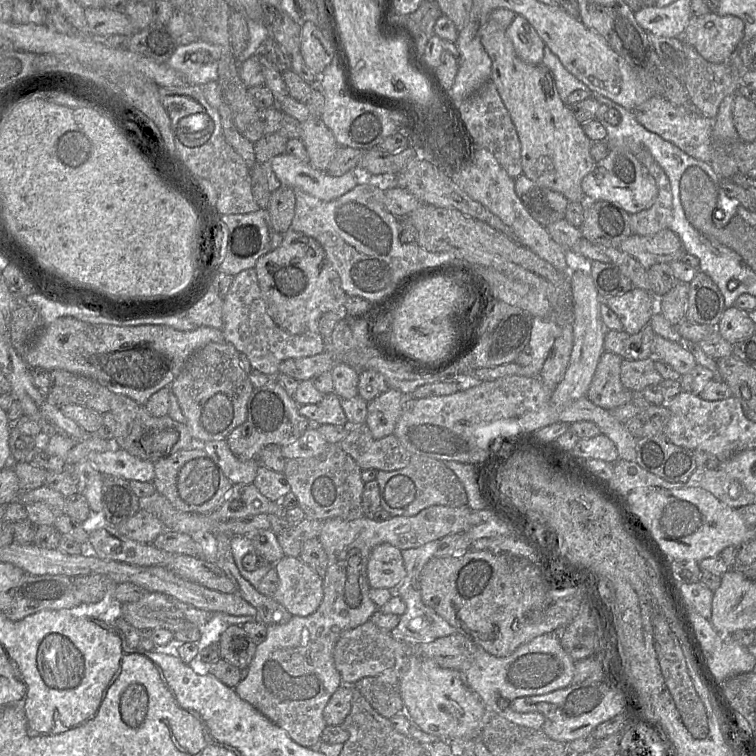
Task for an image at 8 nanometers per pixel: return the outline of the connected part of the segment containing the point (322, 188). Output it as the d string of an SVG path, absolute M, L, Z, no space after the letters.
M287 153L271 158L269 168L282 186L300 189L325 202L339 198L357 184L368 182L366 179L370 178L359 170L351 170L338 177L330 176L326 171L316 170L309 163Z

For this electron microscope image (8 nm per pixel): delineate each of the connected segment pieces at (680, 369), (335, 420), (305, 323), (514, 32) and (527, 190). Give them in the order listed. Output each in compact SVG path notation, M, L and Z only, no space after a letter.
M655 334L652 341L652 357L669 364L681 376L690 372L697 364L688 345L683 341L673 342Z
M334 392L324 395L319 403L300 405L299 413L309 419L312 425L349 426L341 398Z
M291 229L286 231L280 246L257 260L255 270L267 312L278 326L291 334L319 333L319 321L325 313L343 311L346 293L342 289L338 273L331 266L323 247L301 232Z
M515 15L505 33L520 60L531 65L542 64L544 42L523 16Z
M524 174L514 179L514 188L527 211L542 226L565 218L569 201L561 193L536 184Z

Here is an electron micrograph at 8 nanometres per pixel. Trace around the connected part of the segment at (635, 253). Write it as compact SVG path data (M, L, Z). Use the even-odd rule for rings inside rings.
M669 229L649 236L632 234L619 249L636 258L646 270L656 263L681 261L687 254L678 235Z

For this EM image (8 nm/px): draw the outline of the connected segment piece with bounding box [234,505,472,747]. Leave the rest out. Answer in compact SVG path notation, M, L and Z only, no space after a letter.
M434 505L414 516L394 516L383 522L365 516L350 521L340 518L325 520L318 536L328 558L327 572L322 578L321 604L309 616L292 616L286 624L267 625L266 639L257 645L248 666L248 675L236 685L235 693L286 731L299 745L315 745L327 725L324 708L331 695L343 684L334 665L334 646L344 631L369 621L379 609L369 596L366 572L372 549L388 543L402 551L447 535L467 533L471 512L468 505Z

